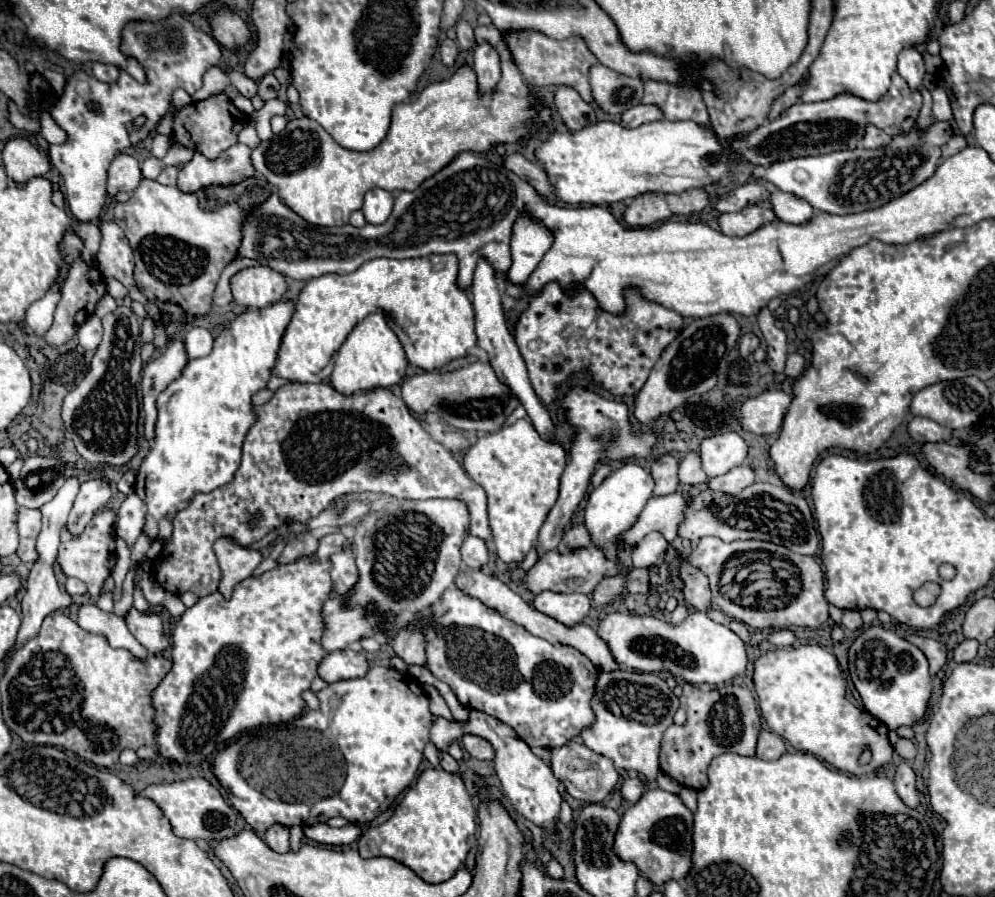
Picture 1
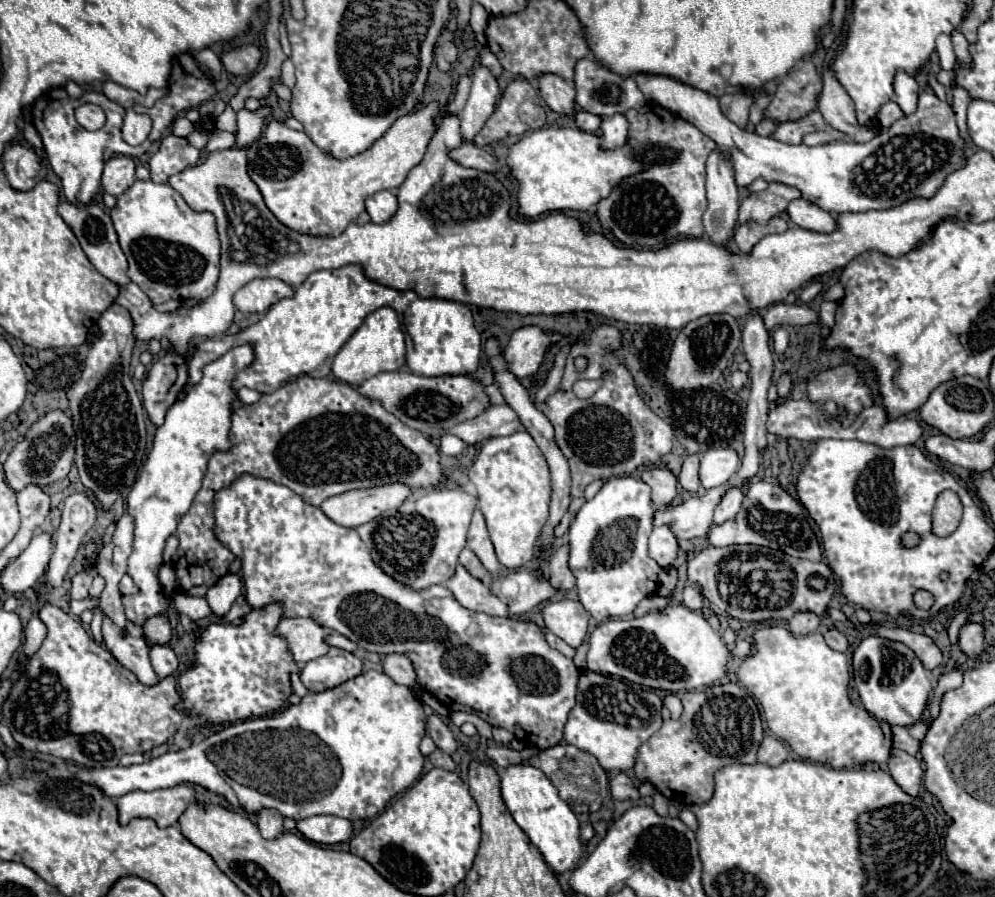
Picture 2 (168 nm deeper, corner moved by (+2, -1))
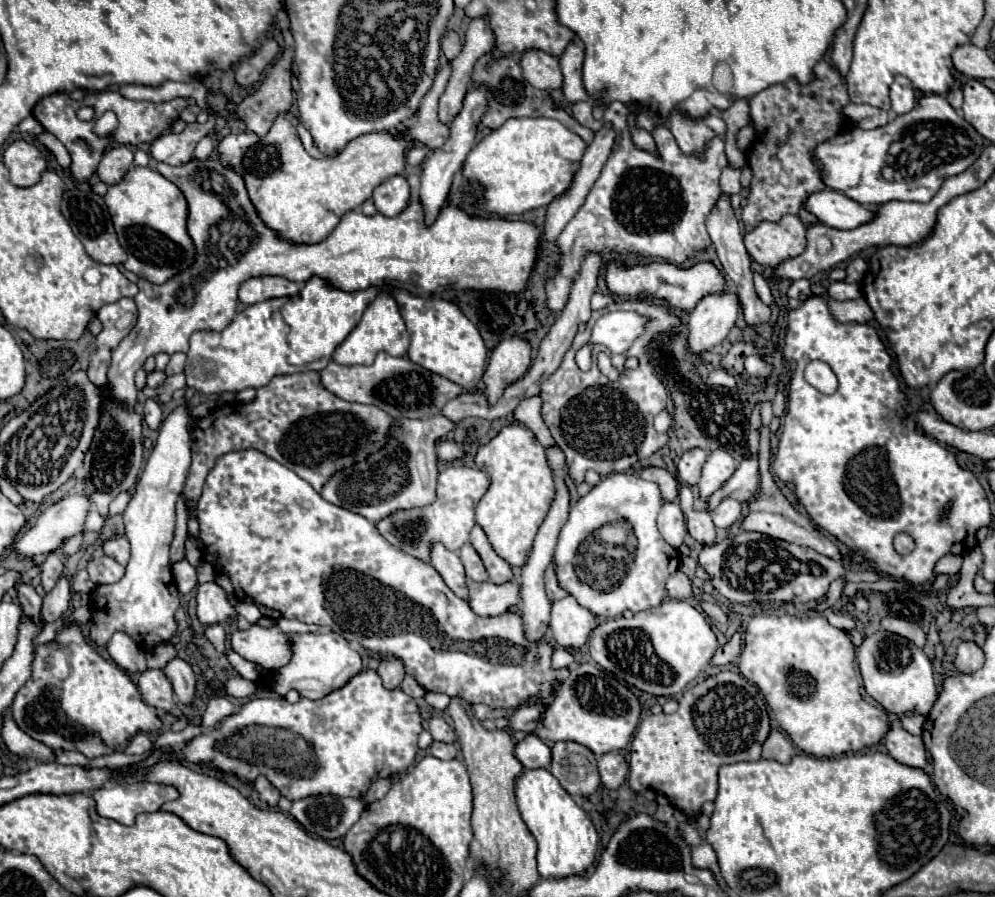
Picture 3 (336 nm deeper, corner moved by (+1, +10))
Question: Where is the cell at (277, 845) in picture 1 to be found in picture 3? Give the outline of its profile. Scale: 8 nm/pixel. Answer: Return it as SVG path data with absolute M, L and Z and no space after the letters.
M258 776L256 782L254 782L254 790L258 792L260 796L260 802L264 802L268 808L276 808L278 806L278 800L280 800L280 792L264 778L264 776Z

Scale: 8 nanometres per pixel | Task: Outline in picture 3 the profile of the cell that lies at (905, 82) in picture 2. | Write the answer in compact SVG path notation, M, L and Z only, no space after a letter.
M896 76L890 86L890 98L892 98L892 110L896 114L906 114L916 104L916 92L912 88L912 82L906 76Z

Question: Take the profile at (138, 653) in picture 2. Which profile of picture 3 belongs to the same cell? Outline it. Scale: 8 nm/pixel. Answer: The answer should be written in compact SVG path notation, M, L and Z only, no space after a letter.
M146 668L144 672L140 672L140 680L138 680L138 688L142 692L142 698L164 712L172 712L172 714L180 714L180 710L176 708L176 700L174 700L174 690L172 684L168 682L168 678L164 676L162 670L154 668Z

